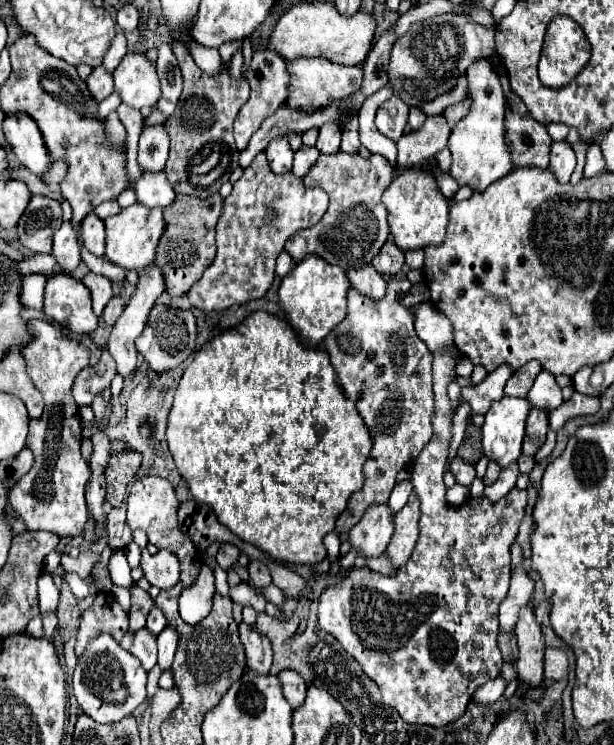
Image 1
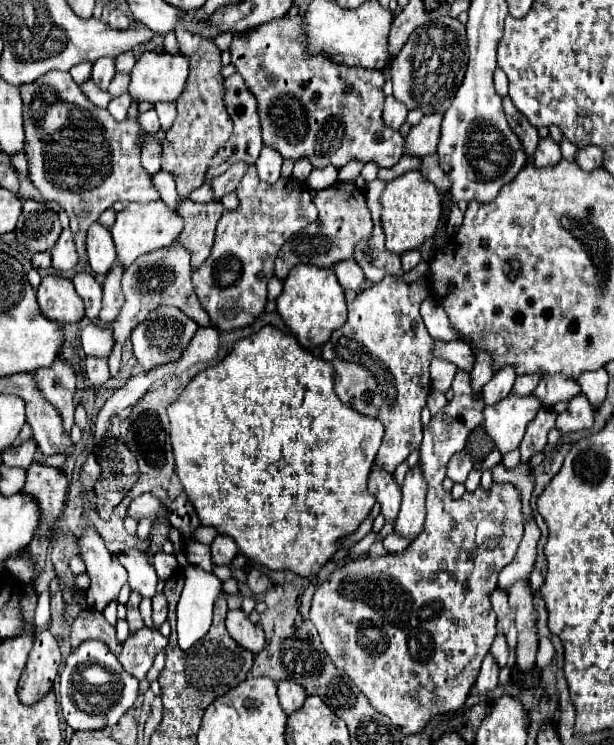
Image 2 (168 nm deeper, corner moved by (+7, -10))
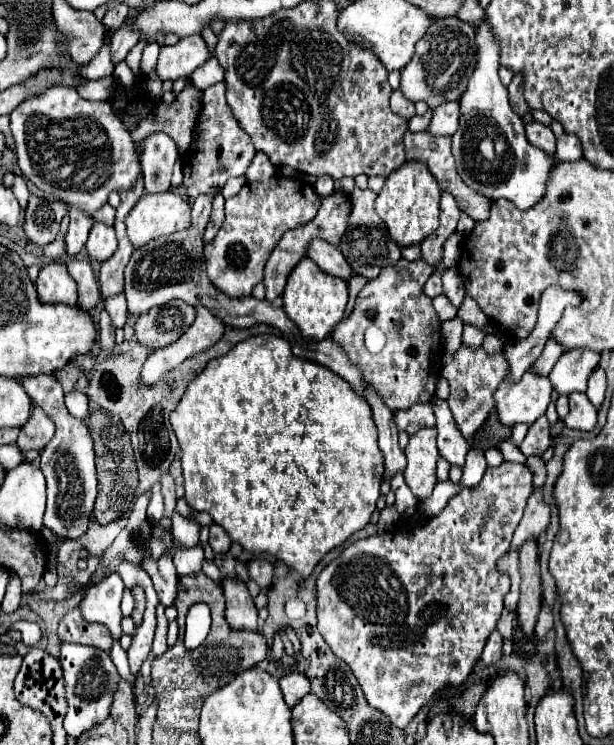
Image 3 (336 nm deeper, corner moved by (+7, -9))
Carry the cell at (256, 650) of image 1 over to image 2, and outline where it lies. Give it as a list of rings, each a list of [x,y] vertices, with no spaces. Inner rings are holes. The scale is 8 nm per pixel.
[[[241,608],[227,612],[227,630],[241,646],[251,650],[253,654],[259,654],[265,646],[265,634],[261,626],[253,624]]]

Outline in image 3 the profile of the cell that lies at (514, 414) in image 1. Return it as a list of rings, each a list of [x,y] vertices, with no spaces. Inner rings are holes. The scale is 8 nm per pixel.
[[[527,371],[519,383],[501,383],[493,395],[499,423],[515,427],[519,423],[533,425],[545,415],[551,401],[551,383],[547,377],[537,377]]]

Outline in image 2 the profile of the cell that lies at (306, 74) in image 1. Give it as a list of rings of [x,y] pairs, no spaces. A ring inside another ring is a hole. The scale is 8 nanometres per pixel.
[[[301,14],[293,16],[293,18],[273,20],[269,24],[255,28],[247,36],[235,34],[231,48],[229,48],[231,64],[235,66],[237,74],[245,80],[251,94],[257,98],[257,112],[261,118],[261,136],[263,136],[265,146],[271,146],[283,158],[289,158],[289,160],[307,158],[313,168],[335,166],[339,170],[349,160],[359,160],[363,164],[373,162],[379,168],[395,166],[399,162],[399,158],[405,154],[405,148],[403,148],[405,140],[399,132],[389,130],[387,126],[385,126],[385,132],[375,132],[375,130],[379,130],[381,122],[373,122],[375,116],[381,116],[381,106],[385,102],[385,96],[383,96],[385,76],[383,76],[383,72],[335,64],[335,62],[329,62],[329,58],[325,58],[325,54],[311,54],[311,58],[305,58],[305,56],[309,56],[309,50],[305,50],[305,30],[301,30],[301,22],[303,22]],[[315,78],[321,78],[319,84],[313,84],[313,90],[317,90],[319,94],[311,96],[311,82]],[[351,122],[355,122],[355,132],[375,132],[375,134],[337,136],[337,148],[335,148],[335,134],[331,134],[331,130],[323,130],[323,132],[319,130],[325,126],[343,128],[343,126],[351,126]]]

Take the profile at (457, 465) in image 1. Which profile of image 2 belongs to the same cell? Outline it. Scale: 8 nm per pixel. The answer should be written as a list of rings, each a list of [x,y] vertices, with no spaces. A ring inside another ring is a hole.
[[[457,452],[457,454],[453,454],[453,458],[447,464],[447,476],[453,482],[465,482],[471,468],[473,468],[473,462],[471,462],[469,454],[467,452]]]

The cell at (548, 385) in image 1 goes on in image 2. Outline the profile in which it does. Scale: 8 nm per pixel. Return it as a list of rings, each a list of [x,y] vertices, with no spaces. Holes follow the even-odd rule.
[[[553,374],[553,378],[541,378],[533,394],[543,402],[543,406],[553,406],[561,400],[569,402],[573,396],[581,392],[581,386],[573,378],[565,378],[563,374]]]

